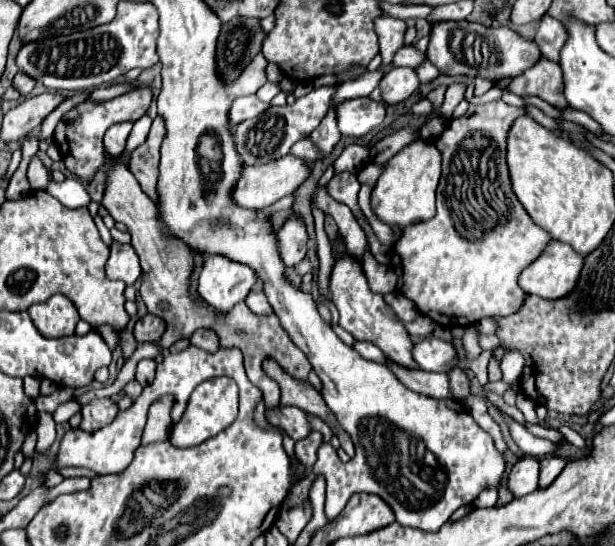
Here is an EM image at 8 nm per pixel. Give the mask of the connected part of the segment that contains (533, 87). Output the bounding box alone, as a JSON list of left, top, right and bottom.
[507,58,567,108]

